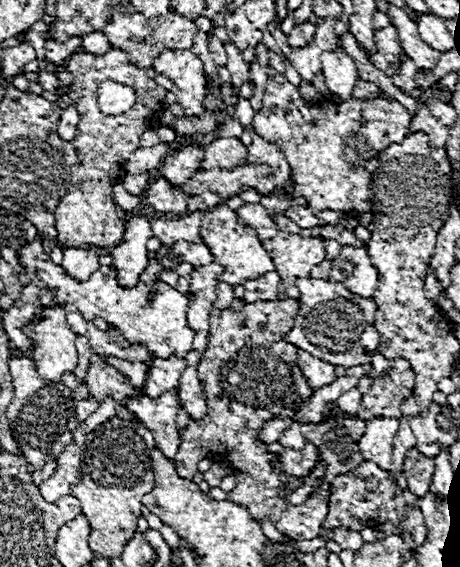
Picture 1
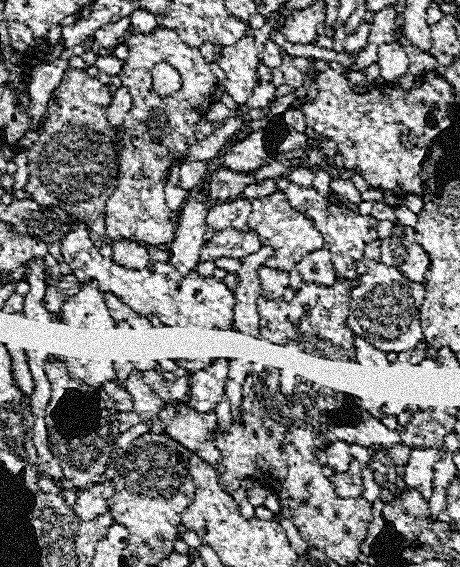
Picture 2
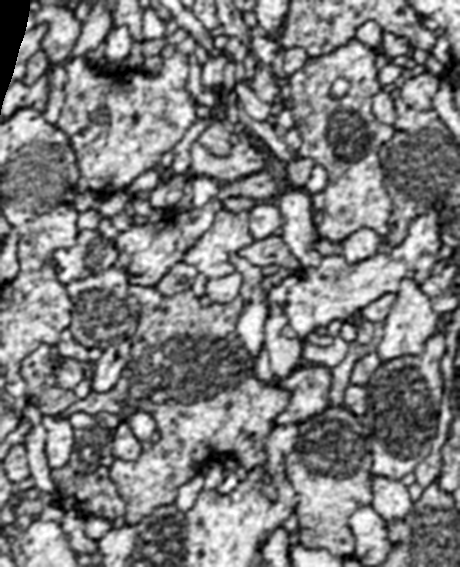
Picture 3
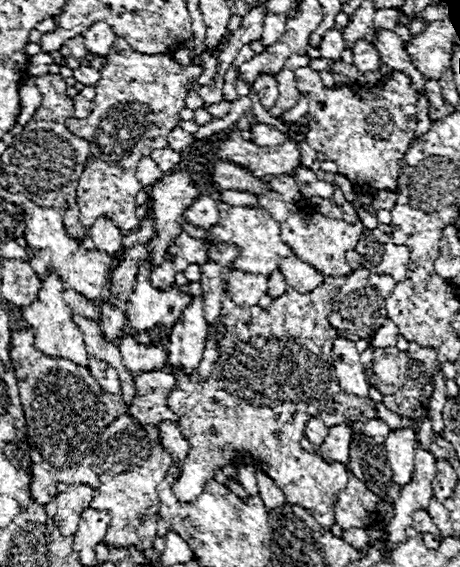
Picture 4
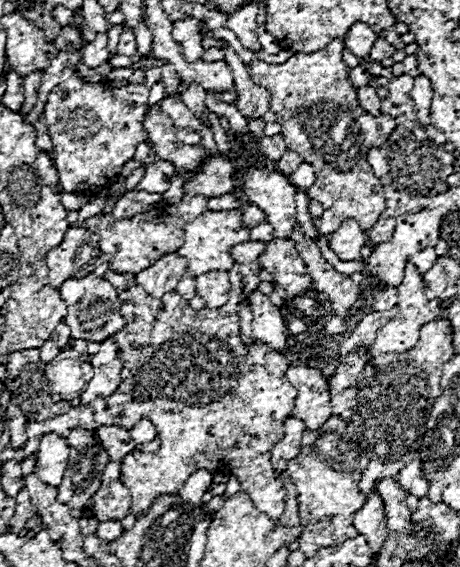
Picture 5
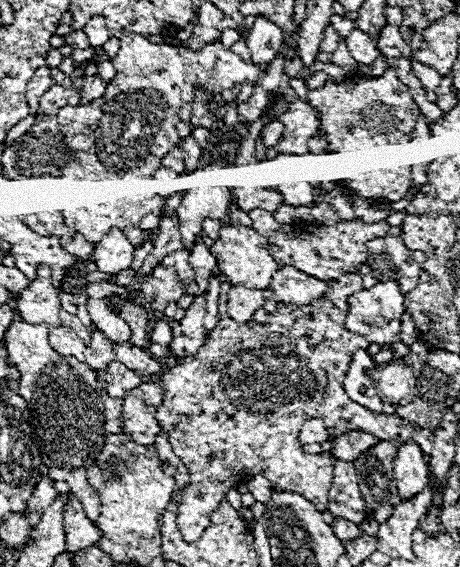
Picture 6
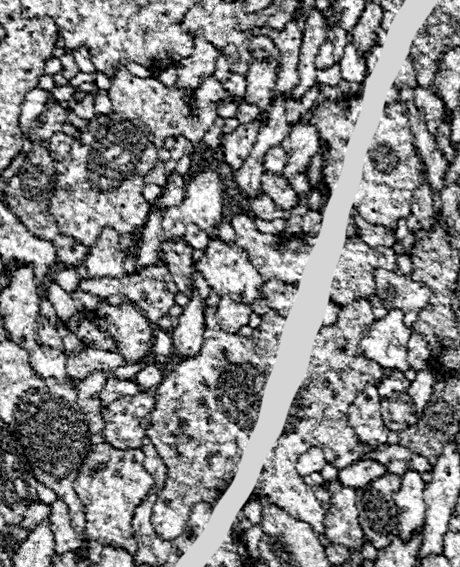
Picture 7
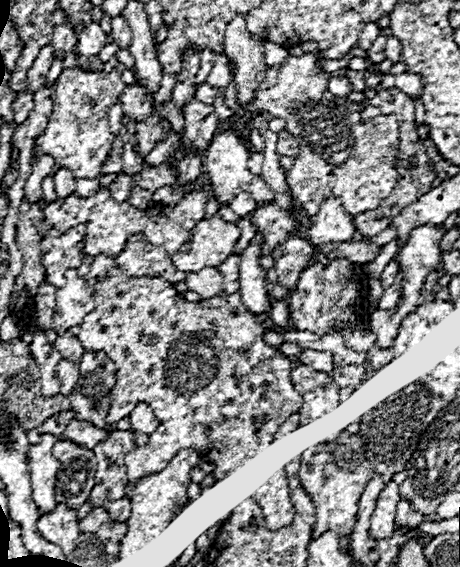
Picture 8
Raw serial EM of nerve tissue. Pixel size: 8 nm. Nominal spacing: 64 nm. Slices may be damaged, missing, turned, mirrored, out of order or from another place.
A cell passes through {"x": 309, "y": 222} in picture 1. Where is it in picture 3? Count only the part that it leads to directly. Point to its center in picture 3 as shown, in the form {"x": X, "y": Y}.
{"x": 167, "y": 194}

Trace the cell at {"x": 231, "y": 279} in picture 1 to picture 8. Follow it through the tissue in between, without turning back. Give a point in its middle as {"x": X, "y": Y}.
{"x": 212, "y": 239}

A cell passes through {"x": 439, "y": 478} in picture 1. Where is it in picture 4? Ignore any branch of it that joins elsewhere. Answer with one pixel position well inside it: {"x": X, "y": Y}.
{"x": 455, "y": 506}

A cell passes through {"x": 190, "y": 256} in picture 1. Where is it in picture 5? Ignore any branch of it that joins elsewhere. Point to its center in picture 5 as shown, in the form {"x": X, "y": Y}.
{"x": 279, "y": 258}

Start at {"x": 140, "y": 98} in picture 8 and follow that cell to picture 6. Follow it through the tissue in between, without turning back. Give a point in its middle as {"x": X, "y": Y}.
{"x": 301, "y": 123}

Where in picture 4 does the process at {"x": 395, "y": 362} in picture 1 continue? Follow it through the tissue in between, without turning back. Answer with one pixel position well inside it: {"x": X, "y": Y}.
{"x": 412, "y": 400}

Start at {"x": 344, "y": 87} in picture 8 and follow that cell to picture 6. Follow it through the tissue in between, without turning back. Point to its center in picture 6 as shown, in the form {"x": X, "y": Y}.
{"x": 105, "y": 69}

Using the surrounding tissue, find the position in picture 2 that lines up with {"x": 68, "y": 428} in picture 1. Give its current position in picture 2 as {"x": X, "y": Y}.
{"x": 105, "y": 440}

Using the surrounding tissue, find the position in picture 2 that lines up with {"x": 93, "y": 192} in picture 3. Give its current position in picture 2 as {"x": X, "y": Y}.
{"x": 406, "y": 189}

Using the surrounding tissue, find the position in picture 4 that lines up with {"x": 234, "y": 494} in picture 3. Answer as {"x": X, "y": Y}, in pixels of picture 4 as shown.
{"x": 223, "y": 491}

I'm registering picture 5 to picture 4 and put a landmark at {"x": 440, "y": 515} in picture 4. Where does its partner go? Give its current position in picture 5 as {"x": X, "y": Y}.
{"x": 19, "y": 510}

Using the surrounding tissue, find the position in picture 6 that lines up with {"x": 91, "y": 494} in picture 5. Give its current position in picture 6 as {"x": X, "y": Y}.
{"x": 368, "y": 497}

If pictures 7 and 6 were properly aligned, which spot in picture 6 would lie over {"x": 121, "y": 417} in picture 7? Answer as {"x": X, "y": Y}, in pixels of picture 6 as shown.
{"x": 132, "y": 409}

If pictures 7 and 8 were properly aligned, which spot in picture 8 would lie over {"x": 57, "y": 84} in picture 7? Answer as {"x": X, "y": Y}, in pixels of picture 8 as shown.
{"x": 391, "y": 65}

